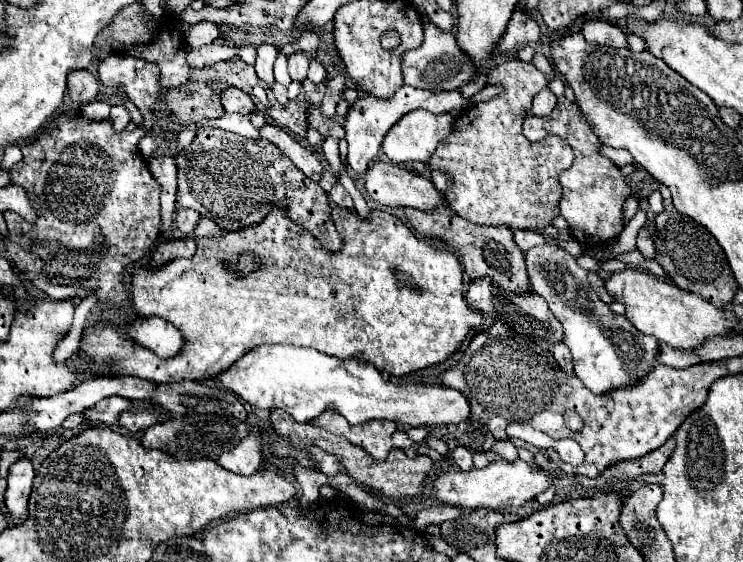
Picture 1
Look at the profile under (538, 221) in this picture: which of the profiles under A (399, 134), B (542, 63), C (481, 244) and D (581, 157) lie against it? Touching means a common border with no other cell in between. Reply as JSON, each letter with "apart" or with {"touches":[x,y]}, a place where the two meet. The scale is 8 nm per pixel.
{"A":{"touches":[441,140]},"B":{"touches":[541,72]},"C":{"touches":[474,222]},"D":{"touches":[564,170]}}

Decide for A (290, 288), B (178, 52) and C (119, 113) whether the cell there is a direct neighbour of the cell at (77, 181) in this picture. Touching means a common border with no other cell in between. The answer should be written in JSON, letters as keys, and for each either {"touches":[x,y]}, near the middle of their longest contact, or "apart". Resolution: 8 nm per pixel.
{"A":{"touches":[127,285]},"B":{"touches":[141,60]},"C":{"touches":[116,130]}}

